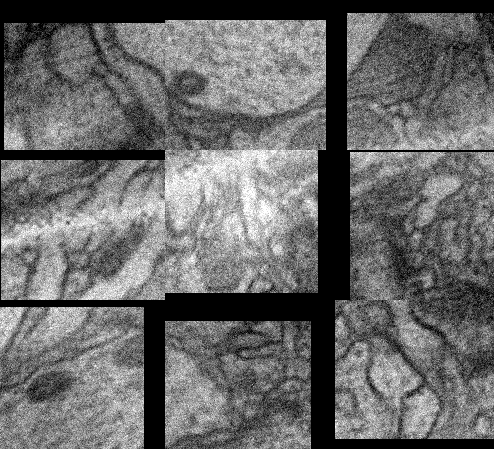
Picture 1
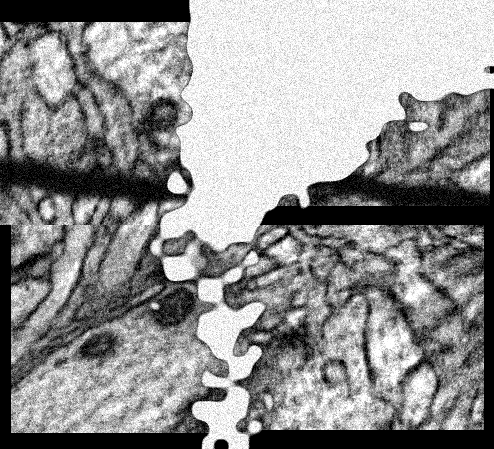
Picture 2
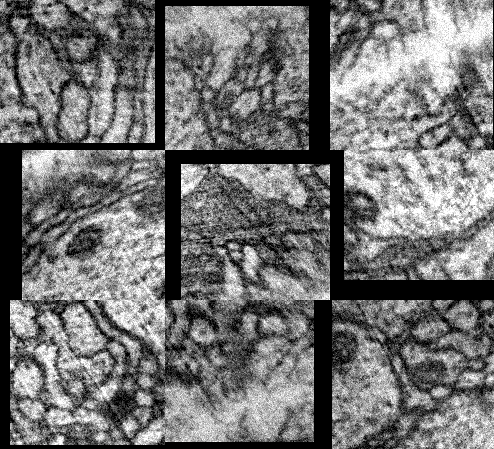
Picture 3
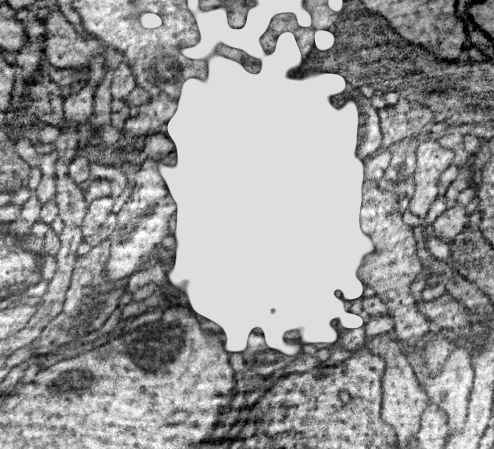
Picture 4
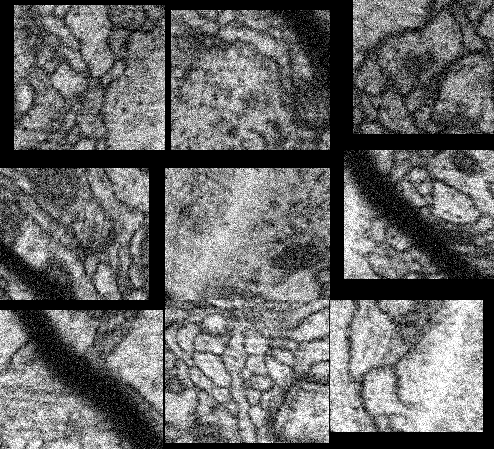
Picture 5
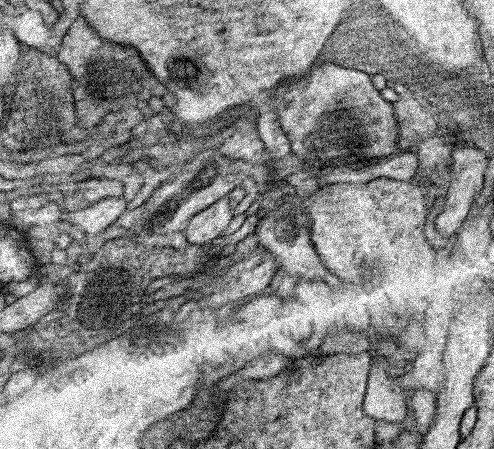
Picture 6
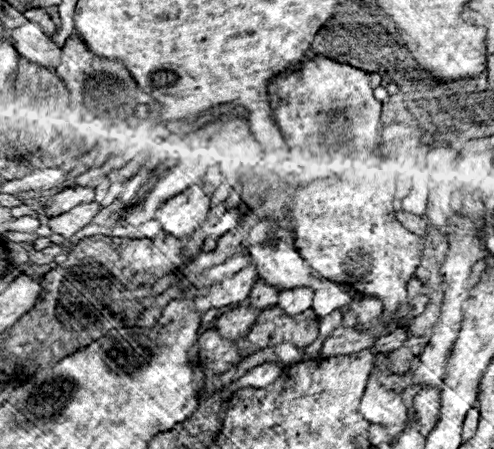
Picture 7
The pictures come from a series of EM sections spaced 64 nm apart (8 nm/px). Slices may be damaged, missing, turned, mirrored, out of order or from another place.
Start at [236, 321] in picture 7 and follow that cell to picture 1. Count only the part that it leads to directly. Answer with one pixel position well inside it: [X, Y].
[250, 340]

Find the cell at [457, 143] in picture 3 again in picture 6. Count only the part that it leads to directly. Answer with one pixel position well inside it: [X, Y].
[314, 296]

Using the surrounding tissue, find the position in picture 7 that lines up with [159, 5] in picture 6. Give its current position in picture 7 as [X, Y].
[142, 19]

